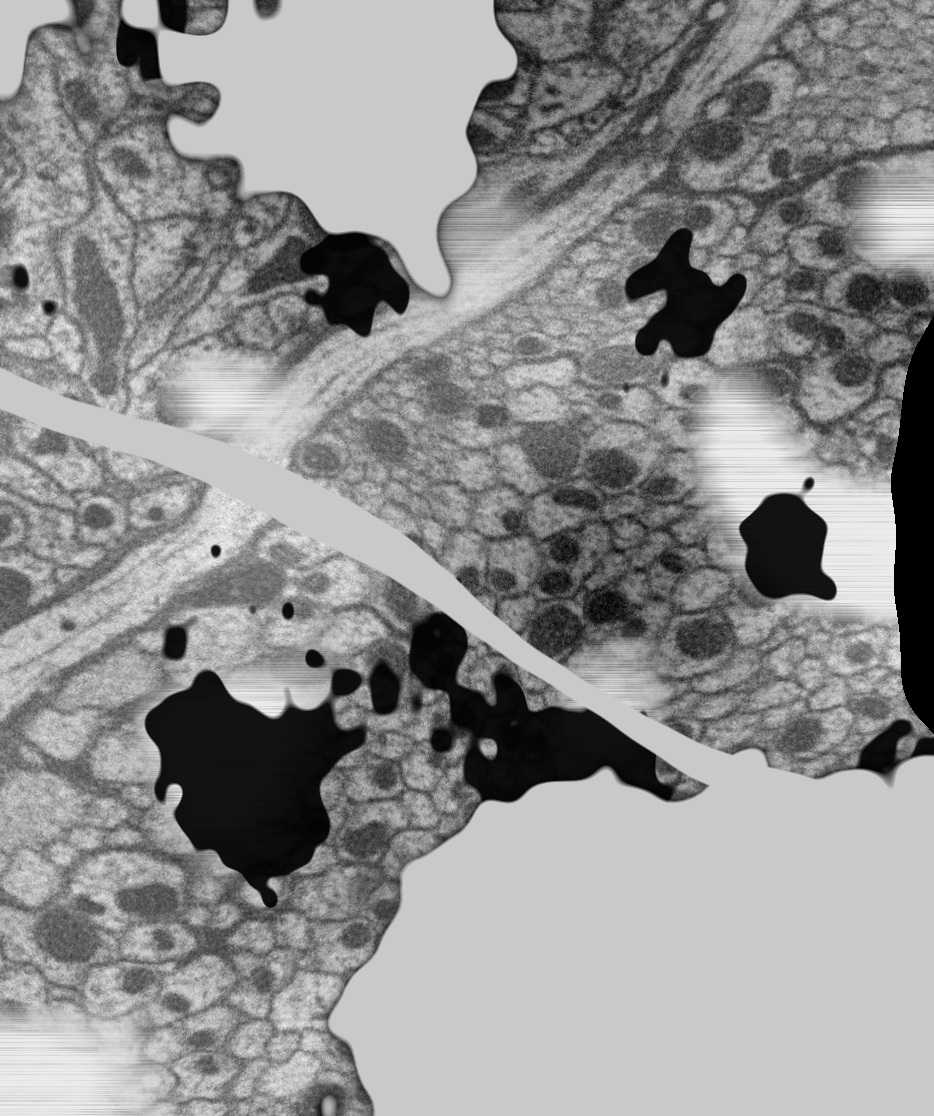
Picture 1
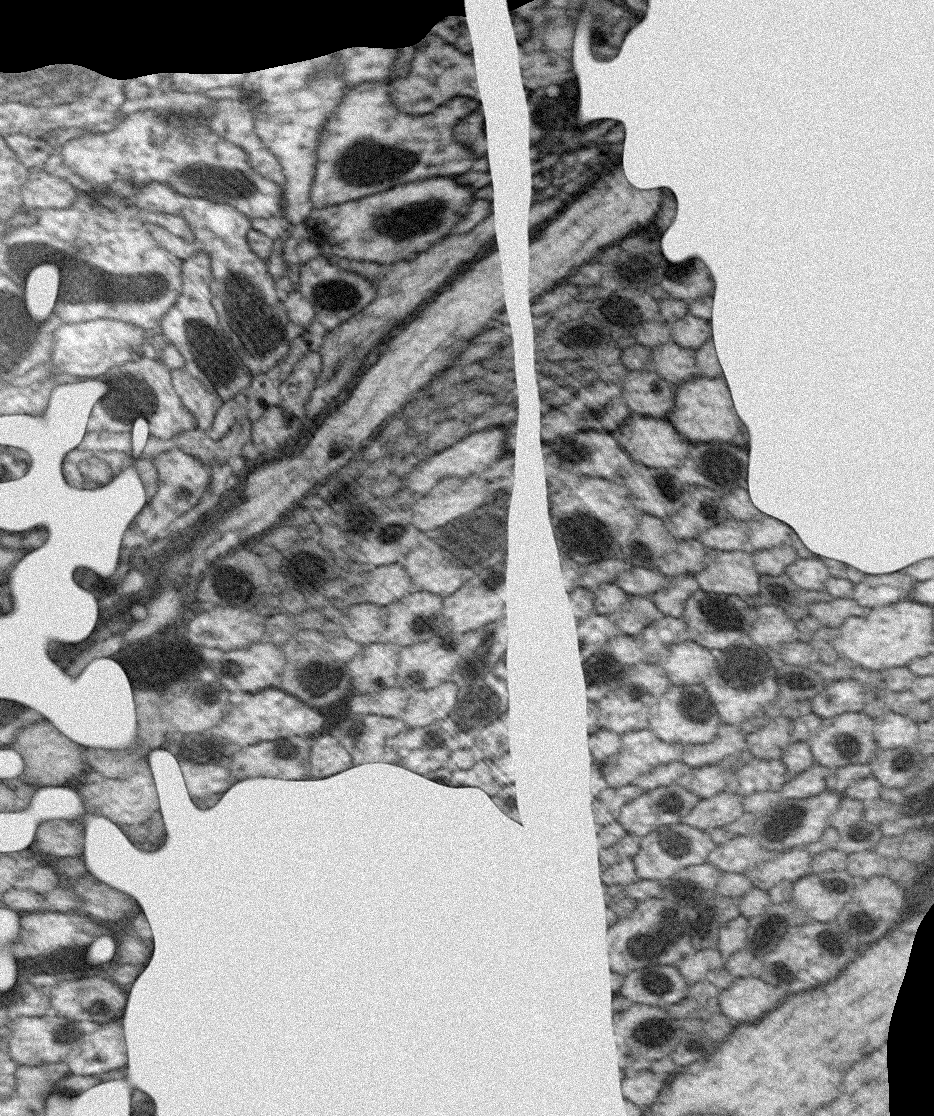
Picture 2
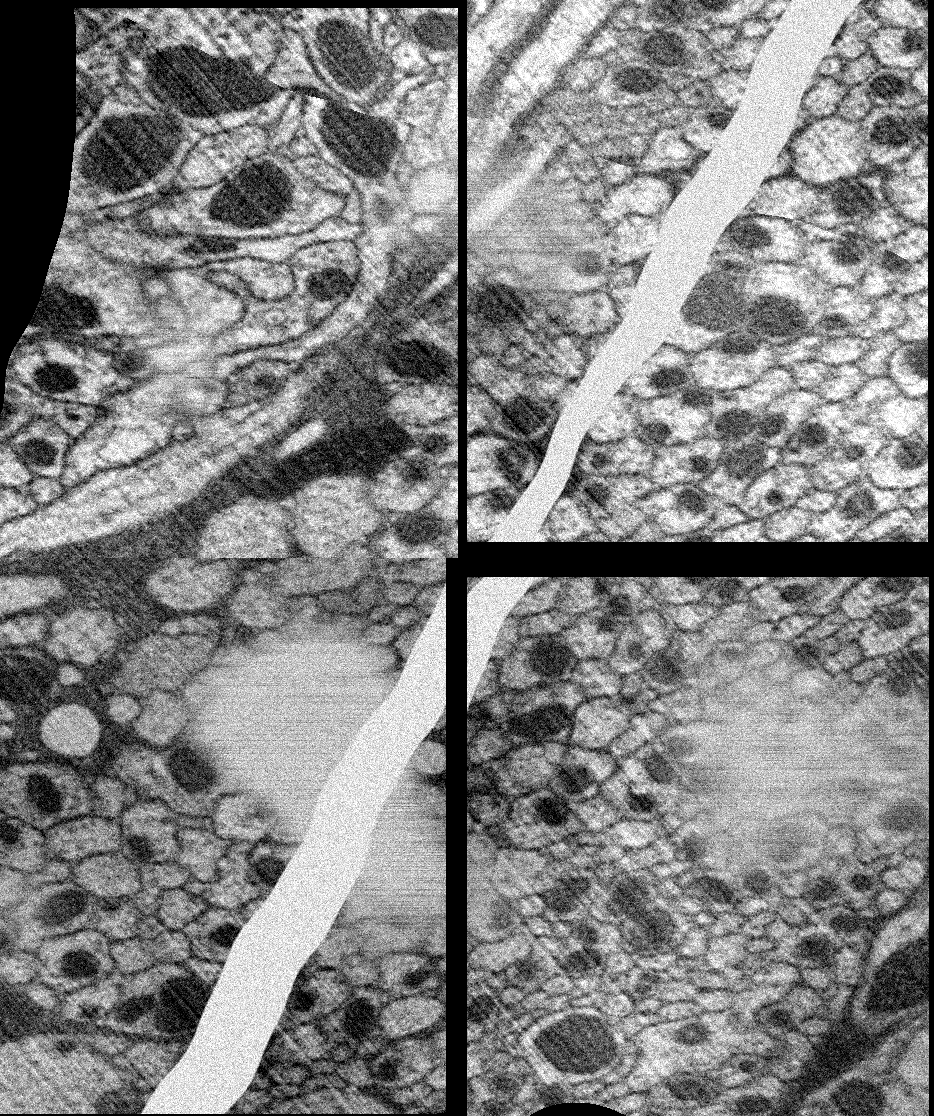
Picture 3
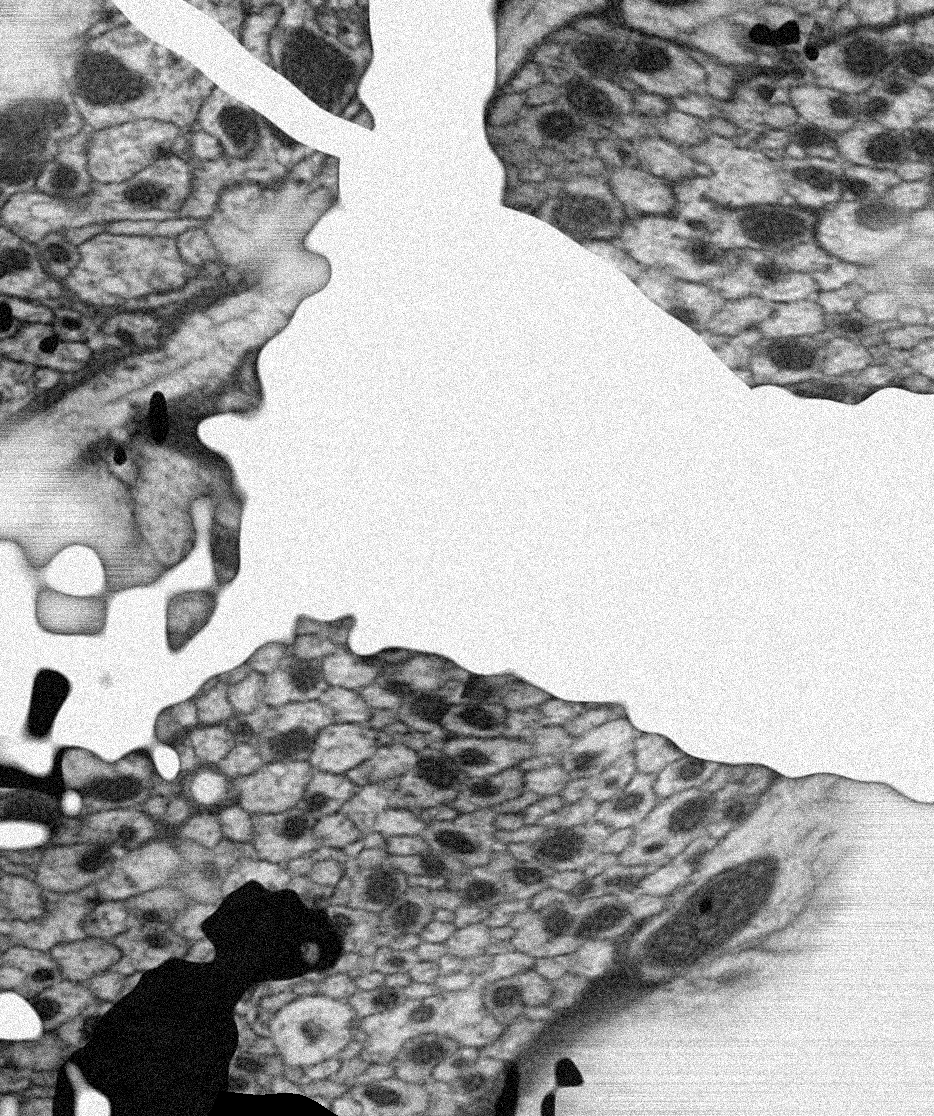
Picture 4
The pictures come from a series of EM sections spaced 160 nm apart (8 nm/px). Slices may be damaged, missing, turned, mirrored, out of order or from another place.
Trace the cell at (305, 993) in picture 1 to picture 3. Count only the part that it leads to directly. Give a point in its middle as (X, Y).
(515, 873)

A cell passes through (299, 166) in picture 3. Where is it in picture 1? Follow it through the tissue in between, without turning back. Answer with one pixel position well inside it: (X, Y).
(287, 314)

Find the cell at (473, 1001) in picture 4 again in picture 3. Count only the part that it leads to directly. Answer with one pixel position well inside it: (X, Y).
(696, 1045)

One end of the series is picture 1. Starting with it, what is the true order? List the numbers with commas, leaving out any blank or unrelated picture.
1, 4, 2, 3

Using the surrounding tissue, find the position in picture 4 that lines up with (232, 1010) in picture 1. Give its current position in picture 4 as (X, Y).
(180, 893)

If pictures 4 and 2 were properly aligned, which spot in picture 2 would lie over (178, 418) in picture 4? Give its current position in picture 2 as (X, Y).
(140, 657)

